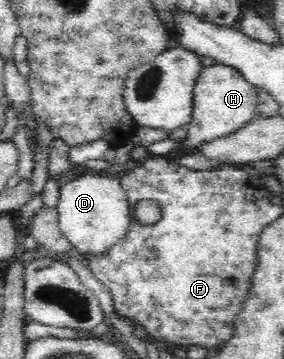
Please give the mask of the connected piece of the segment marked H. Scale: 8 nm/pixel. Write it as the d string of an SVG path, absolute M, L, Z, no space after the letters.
M214 64L203 67L194 85L194 110L193 119L189 123L189 133L173 150L193 149L205 141L213 141L242 129L249 121L258 117L259 92L257 86L249 83L231 66Z

